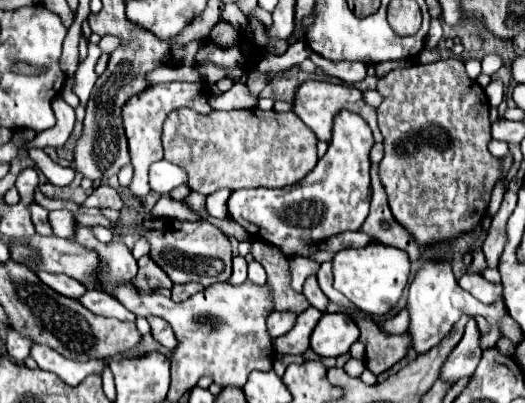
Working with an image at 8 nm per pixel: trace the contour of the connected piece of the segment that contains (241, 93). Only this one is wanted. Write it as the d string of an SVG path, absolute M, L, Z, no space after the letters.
M234 84L228 92L220 96L210 96L210 106L214 110L234 110L234 108L254 108L256 98L250 96L246 84Z

